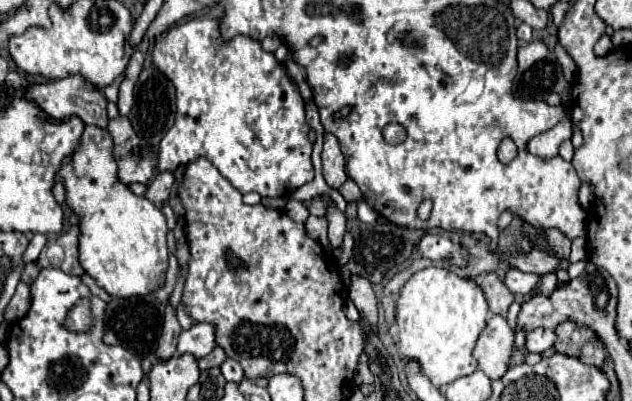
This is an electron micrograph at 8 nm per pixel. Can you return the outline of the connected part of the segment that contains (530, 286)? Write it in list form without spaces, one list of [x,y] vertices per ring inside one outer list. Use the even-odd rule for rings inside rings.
[[[511,267],[503,275],[503,283],[505,283],[505,287],[511,293],[515,293],[515,295],[527,295],[527,293],[531,293],[535,289],[537,275],[535,273],[523,273],[523,271]]]

